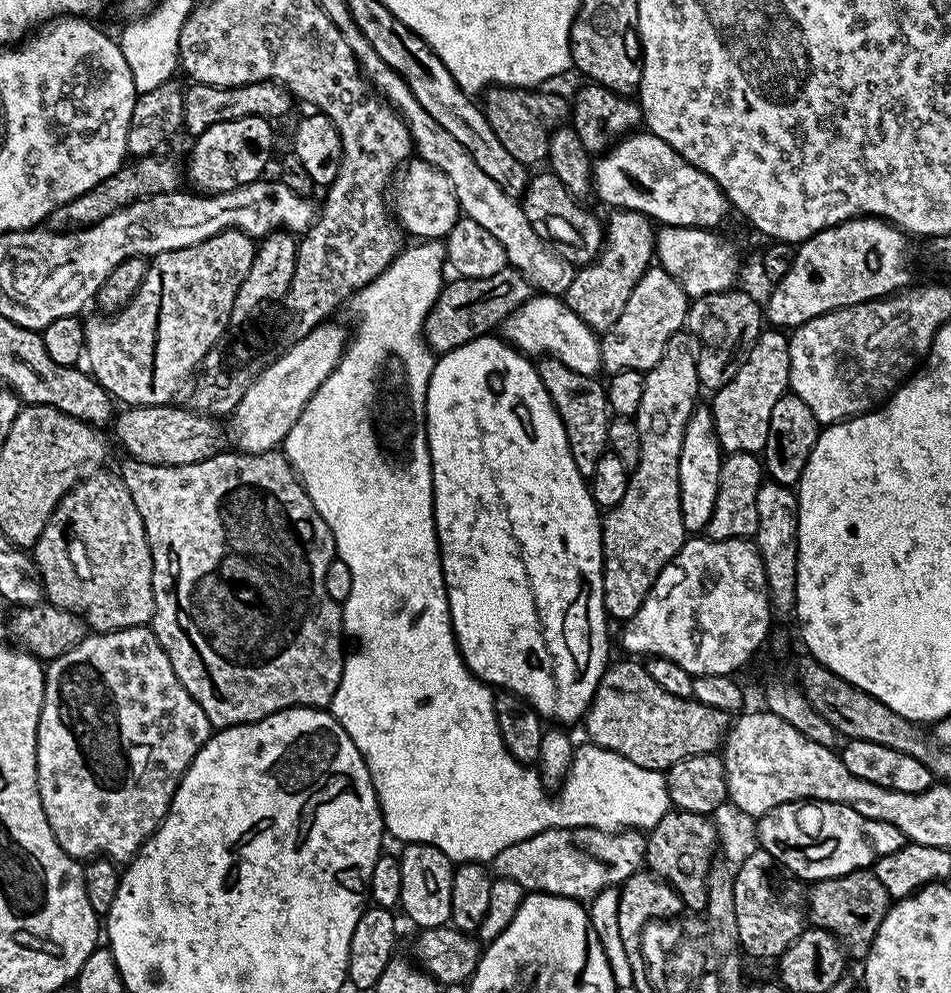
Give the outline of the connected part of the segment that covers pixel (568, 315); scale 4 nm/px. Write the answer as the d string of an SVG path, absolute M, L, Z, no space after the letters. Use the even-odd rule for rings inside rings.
M534 294L514 314L505 318L502 325L503 339L513 348L532 358L552 356L558 362L570 366L570 370L578 370L578 374L596 376L601 371L600 341L601 337L593 332L570 306L566 306L558 296Z

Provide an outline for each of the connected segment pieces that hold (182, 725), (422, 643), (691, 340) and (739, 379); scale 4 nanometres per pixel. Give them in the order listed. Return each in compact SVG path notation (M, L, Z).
M151 627L120 628L117 632L101 632L85 635L66 654L51 661L44 673L44 701L38 722L36 735L36 777L38 778L38 798L42 798L42 810L46 814L46 822L50 822L50 830L54 830L54 838L58 838L58 846L66 850L76 860L87 862L93 858L104 857L117 865L127 865L128 861L140 851L141 846L152 837L156 827L164 821L170 802L198 750L207 742L214 729L206 718L206 710L190 698L186 686L178 682L178 674L174 674L174 666L170 666L170 658Z
M424 240L416 242L411 246L405 247L400 255L394 258L394 262L388 267L378 278L374 278L374 282L370 282L364 288L356 293L351 301L350 308L360 315L360 321L356 324L356 332L351 337L350 343L344 350L344 357L340 359L340 364L330 374L330 378L326 378L326 382L322 382L322 386L310 398L310 402L302 410L302 414L298 418L298 422L294 422L294 426L290 430L288 437L284 439L282 451L287 456L288 461L292 463L292 467L296 469L296 475L304 484L304 489L310 494L310 498L314 502L314 506L318 510L318 514L322 514L322 518L330 526L330 530L336 539L336 554L339 560L346 562L346 566L350 566L350 578L354 578L354 586L350 590L350 598L343 601L344 609L344 631L349 637L356 639L356 649L349 651L344 657L344 669L342 670L342 678L338 682L338 690L334 694L330 705L332 717L336 719L340 725L346 730L346 734L350 734L350 738L354 742L354 746L358 746L358 750L364 755L366 766L370 770L370 778L374 782L374 790L376 797L380 803L380 812L384 816L384 827L387 835L392 836L399 842L404 844L429 844L438 850L442 850L442 854L446 854L453 862L490 862L499 852L506 850L506 846L514 846L514 842L522 842L526 838L530 838L534 834L538 834L547 828L597 828L603 832L618 832L621 830L650 830L662 819L668 811L670 811L670 801L668 798L668 778L664 772L655 772L654 770L646 770L642 766L634 766L634 762L630 762L626 758L622 758L622 754L611 752L605 748L599 748L598 745L591 742L584 742L584 745L577 747L572 754L572 765L568 771L568 777L558 789L560 797L557 800L551 800L549 789L545 788L544 783L540 781L540 773L535 767L525 766L517 762L512 757L510 750L506 750L506 746L502 742L502 734L498 730L498 722L494 714L494 692L489 685L485 684L476 675L468 669L466 662L462 658L460 648L456 645L456 636L452 633L452 619L450 618L450 610L448 609L448 587L444 584L444 575L442 574L442 566L440 565L440 544L436 541L436 523L434 522L434 506L432 505L432 463L430 462L430 450L428 449L428 423L426 422L426 414L424 407L426 406L426 394L428 393L428 383L430 382L430 374L432 373L432 365L434 363L434 353L429 348L428 343L424 341L424 323L430 314L430 310L434 306L434 302L438 298L440 289L446 283L446 276L440 271L446 268L446 248L439 240Z
M681 330L666 342L666 350L657 364L645 375L642 386L642 402L634 417L638 426L638 438L642 438L642 458L636 468L631 469L626 495L618 506L607 509L602 516L604 537L604 610L613 621L626 622L642 606L648 592L654 586L658 574L676 559L680 547L688 538L682 522L680 505L680 483L678 482L678 458L682 454L682 438L690 414L698 407L696 395L702 392L696 355L700 343L687 330Z
M780 330L761 331L758 342L750 350L746 362L742 362L738 374L734 374L734 378L730 378L730 382L726 382L726 386L715 389L713 396L716 397L710 401L714 426L716 427L716 433L718 434L718 442L725 453L763 453L764 447L766 446L768 431L770 430L770 413L774 411L774 406L778 403L778 398L785 396L790 388L788 382L789 370L790 346L788 345L788 336Z

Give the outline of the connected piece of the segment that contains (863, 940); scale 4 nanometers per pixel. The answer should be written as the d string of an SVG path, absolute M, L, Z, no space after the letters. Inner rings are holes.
M861 870L838 878L817 880L809 888L812 889L808 892L807 919L815 927L833 932L851 959L853 956L856 962L863 961L878 934L878 926L882 926L882 918L886 918L890 907L890 898L882 882L878 882L870 870Z

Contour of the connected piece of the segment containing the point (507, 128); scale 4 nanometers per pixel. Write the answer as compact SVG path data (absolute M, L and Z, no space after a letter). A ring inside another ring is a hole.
M493 86L482 96L484 116L490 122L494 134L498 134L498 142L502 142L502 146L506 146L506 150L510 150L510 155L518 158L518 162L529 166L543 165L547 161L552 133L570 116L567 99L544 91L548 90Z

